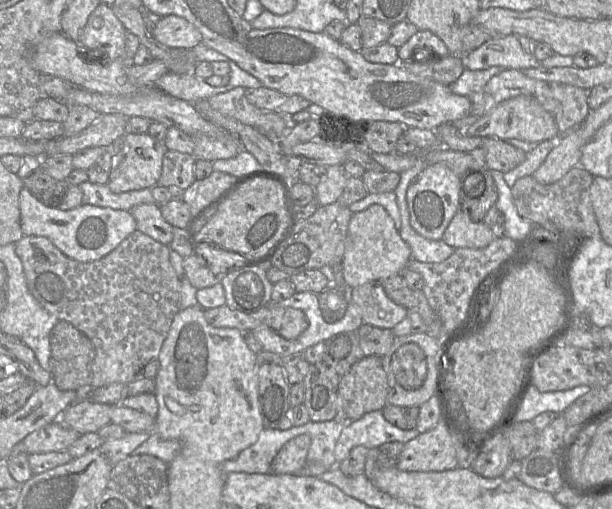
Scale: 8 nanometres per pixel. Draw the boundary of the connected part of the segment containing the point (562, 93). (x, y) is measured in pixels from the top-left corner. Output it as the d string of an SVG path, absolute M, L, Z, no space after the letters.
M550 83L550 86L553 97L561 104L554 120L562 135L581 125L587 118L590 112L588 91L562 83Z

